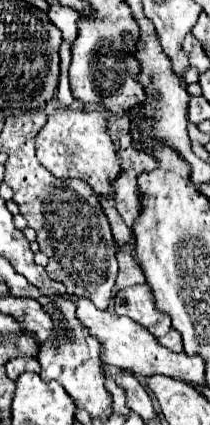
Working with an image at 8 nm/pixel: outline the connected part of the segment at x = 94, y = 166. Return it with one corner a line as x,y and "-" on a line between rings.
63,107
63,109
57,109
53,115
49,115
47,123
37,133
36,156
39,162
55,177
61,177
61,179
79,177
79,179
87,181
97,195
107,195
109,199
99,197
99,203
111,223
113,237
117,243
127,243
127,241
131,241
131,229
123,223
119,211
111,203
111,183
119,175
119,159
117,159
113,141
107,143
107,139
109,139
109,135
107,135
105,111
99,111
99,109
85,111
85,109

